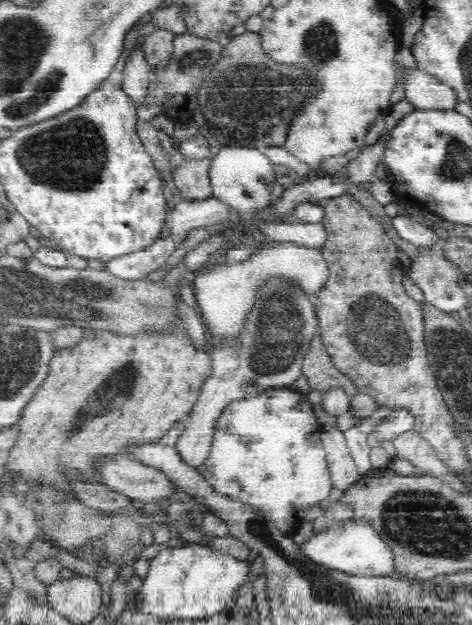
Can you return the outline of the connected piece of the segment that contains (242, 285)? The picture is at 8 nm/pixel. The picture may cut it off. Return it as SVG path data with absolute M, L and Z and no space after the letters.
M269 243L264 250L254 253L247 261L232 262L217 268L211 265L197 276L193 289L200 314L204 316L206 324L214 333L213 336L208 335L210 342L216 342L224 333L239 332L238 326L242 324L242 316L246 314L254 298L254 286L264 276L274 274L288 276L297 284L301 284L310 295L316 295L328 278L328 267L319 249L298 247L292 243Z

